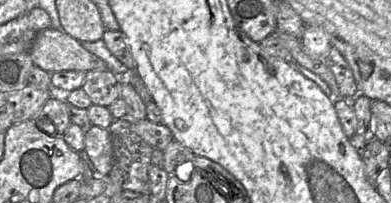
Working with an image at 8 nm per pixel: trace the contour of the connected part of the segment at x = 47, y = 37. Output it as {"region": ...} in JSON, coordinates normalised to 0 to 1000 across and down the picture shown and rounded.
{"region":[[[136,138],[95,163],[74,271],[90,325],[125,360],[279,345],[261,291],[212,236],[202,202],[159,148]]]}

